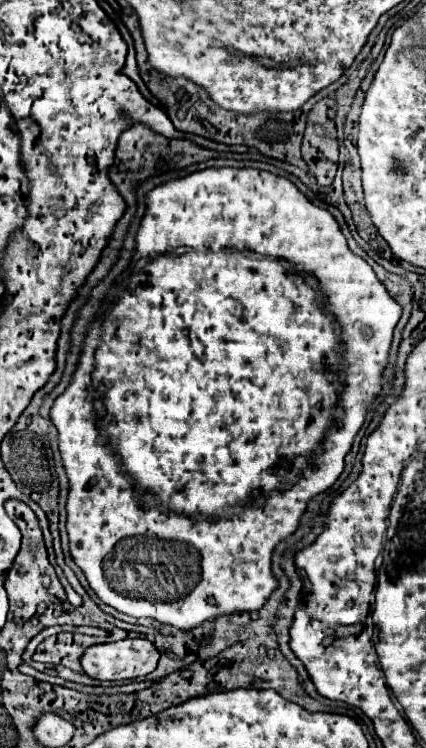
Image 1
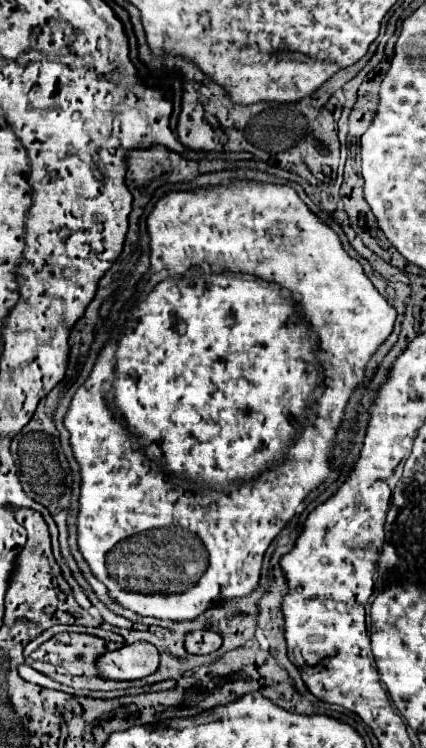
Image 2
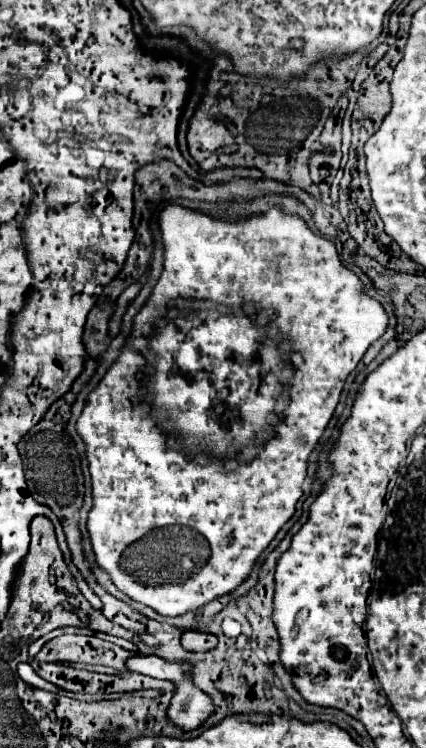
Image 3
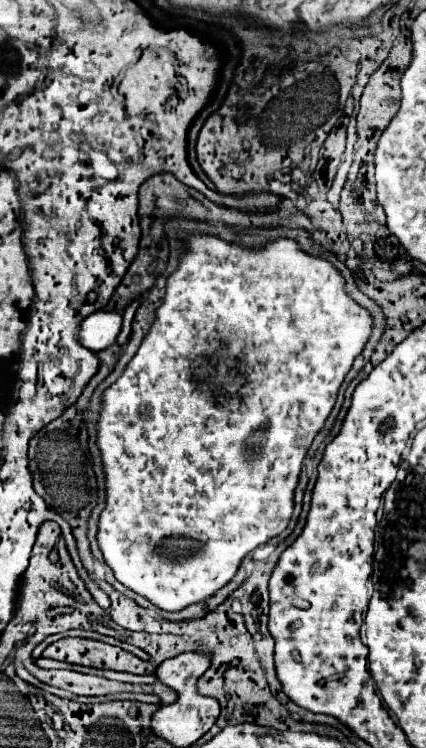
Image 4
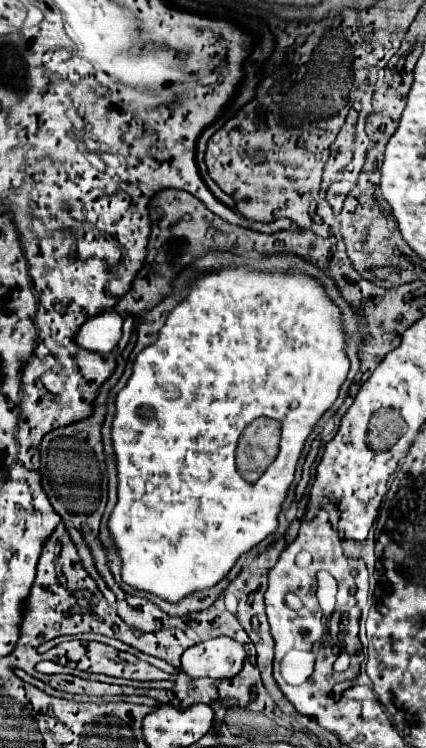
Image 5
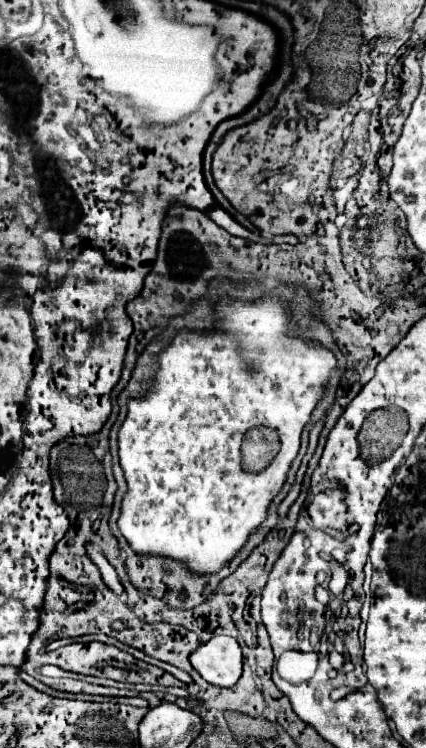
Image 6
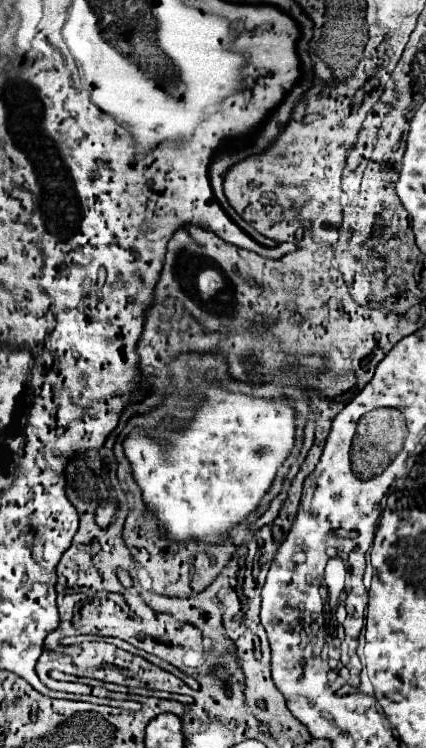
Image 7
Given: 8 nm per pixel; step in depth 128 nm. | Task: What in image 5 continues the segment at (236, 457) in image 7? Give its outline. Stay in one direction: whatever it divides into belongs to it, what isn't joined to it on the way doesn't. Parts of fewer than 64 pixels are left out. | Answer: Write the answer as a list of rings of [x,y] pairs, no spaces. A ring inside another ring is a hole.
[[[224,268],[220,272],[202,274],[190,288],[190,294],[184,302],[180,302],[166,318],[164,328],[160,330],[158,340],[144,348],[136,362],[132,378],[128,380],[126,388],[118,392],[116,398],[116,418],[112,424],[112,444],[116,454],[116,466],[118,466],[118,504],[108,520],[110,534],[118,546],[120,558],[122,558],[122,580],[138,590],[152,592],[168,602],[180,602],[188,594],[196,590],[206,590],[218,584],[234,566],[234,562],[240,558],[240,554],[248,552],[252,546],[262,542],[266,536],[270,536],[278,526],[278,512],[282,508],[282,502],[286,498],[288,486],[294,480],[296,462],[300,458],[300,452],[304,448],[304,442],[308,434],[312,432],[314,424],[320,420],[320,416],[334,404],[338,398],[338,390],[342,382],[346,380],[350,362],[344,352],[346,336],[342,330],[340,310],[330,302],[324,288],[306,274],[300,272],[288,272],[288,274],[266,274],[266,272],[254,272],[248,268]],[[266,416],[282,422],[282,444],[278,458],[268,466],[268,470],[256,480],[254,484],[246,482],[234,464],[234,452],[236,442],[243,430],[256,418]]]

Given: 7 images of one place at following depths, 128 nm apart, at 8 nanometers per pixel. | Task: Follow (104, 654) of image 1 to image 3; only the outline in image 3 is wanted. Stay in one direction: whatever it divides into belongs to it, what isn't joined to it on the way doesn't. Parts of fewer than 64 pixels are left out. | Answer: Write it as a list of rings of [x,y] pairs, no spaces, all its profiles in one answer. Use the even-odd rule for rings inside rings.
[[[134,654],[130,660],[128,660],[128,670],[132,672],[140,672],[140,674],[146,674],[146,676],[152,676],[152,678],[160,678],[160,680],[168,680],[174,684],[176,692],[171,700],[168,708],[168,720],[178,726],[182,732],[192,732],[196,728],[200,728],[212,714],[214,714],[214,704],[212,704],[212,698],[208,694],[204,694],[198,686],[194,686],[192,682],[192,676],[190,676],[190,670],[180,664],[180,662],[168,662],[168,660],[162,660],[158,656],[140,656],[140,654]]]

